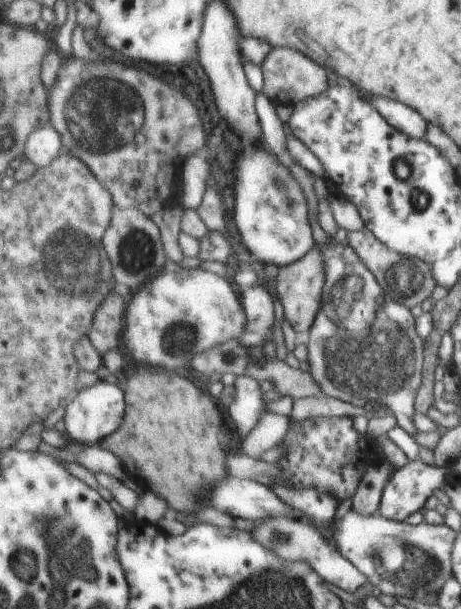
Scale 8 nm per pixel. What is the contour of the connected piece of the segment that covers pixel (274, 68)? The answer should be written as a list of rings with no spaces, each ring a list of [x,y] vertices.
[[[273,48],[261,68],[265,79],[263,92],[277,105],[292,104],[295,107],[297,103],[322,93],[328,87],[327,69],[317,64],[316,60],[292,48]]]

